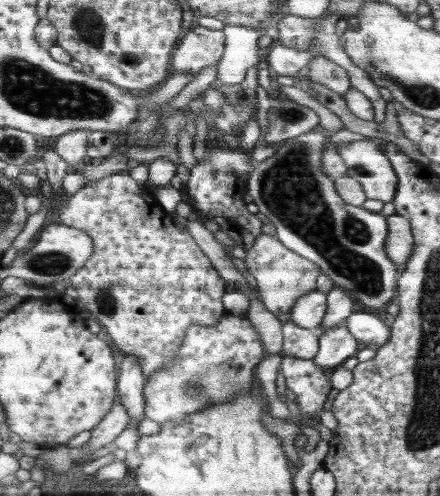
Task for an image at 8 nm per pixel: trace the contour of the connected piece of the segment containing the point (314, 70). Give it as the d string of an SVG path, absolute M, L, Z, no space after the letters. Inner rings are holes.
M318 55L318 57L308 61L307 67L311 81L320 82L322 86L326 86L340 95L344 95L350 90L348 72L344 68L340 68L338 64L334 64L332 60Z

